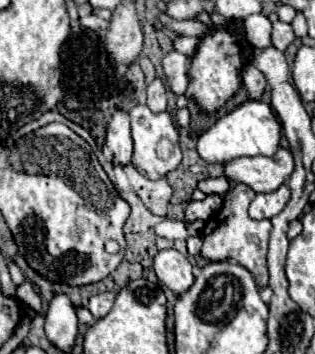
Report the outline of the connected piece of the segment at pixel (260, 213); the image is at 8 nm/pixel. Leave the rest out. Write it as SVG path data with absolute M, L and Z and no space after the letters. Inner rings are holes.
M283 184L275 192L257 194L255 200L249 206L249 216L255 218L255 220L273 218L273 216L277 216L285 208L285 204L289 202L289 198L291 198L291 190L287 188L287 184Z

